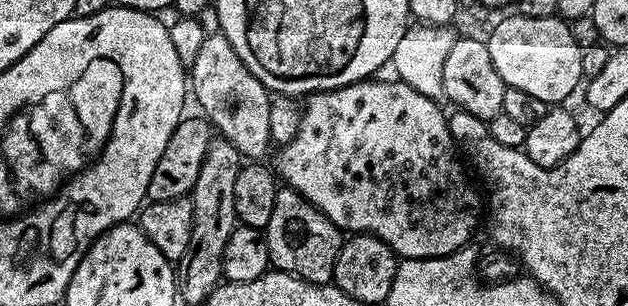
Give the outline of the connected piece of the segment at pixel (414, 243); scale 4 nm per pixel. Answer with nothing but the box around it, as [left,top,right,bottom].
[276,79,483,259]

